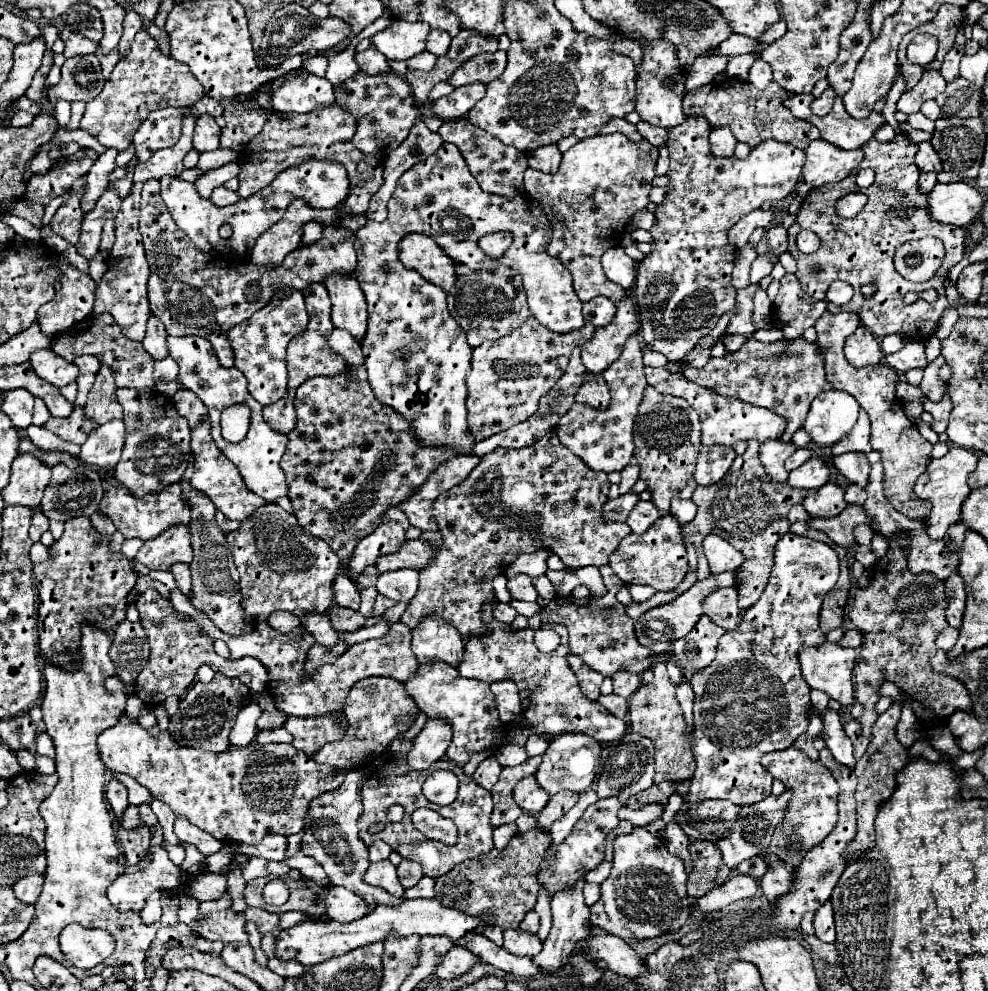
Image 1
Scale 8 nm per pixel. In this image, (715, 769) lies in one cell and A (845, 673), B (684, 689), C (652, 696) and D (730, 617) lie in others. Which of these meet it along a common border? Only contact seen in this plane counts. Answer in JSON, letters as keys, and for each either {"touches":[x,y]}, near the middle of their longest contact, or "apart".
{"A":{"touches":[799,662]},"B":{"touches":[692,705]},"C":{"touches":[693,755]},"D":{"touches":[737,624]}}

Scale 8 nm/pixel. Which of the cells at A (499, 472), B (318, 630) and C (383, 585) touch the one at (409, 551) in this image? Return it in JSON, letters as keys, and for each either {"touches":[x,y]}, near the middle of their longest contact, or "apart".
{"A":{"touches":[437,552]},"B":"apart","C":{"touches":[399,569]}}

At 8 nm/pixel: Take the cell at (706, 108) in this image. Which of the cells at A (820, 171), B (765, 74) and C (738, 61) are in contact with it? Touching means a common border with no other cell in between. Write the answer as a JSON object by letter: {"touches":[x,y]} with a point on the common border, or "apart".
{"A":{"touches":[811,141]},"B":{"touches":[758,87]},"C":{"touches":[735,79]}}

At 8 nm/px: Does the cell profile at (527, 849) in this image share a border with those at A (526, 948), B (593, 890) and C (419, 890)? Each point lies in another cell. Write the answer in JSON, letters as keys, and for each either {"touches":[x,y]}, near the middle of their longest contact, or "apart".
{"A":{"touches":[510,928]},"B":"apart","C":{"touches":[434,887]}}

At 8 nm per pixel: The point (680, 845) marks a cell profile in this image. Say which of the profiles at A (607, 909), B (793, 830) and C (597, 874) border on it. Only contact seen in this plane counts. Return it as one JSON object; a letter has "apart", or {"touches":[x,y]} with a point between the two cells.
{"A":{"touches":[675,855]},"B":"apart","C":"apart"}

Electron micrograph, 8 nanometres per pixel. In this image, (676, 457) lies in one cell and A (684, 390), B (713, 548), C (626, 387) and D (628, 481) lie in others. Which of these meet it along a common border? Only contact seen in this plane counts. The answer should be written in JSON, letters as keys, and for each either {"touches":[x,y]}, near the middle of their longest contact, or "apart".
{"A":{"touches":[687,403]},"B":"apart","C":{"touches":[634,421]},"D":{"touches":[637,465]}}

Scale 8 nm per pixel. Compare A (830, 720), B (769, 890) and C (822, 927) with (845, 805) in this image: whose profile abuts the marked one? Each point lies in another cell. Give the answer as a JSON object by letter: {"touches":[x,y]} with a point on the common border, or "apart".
{"A":{"touches":[837,761]},"B":{"touches":[787,892]},"C":{"touches":[821,905]}}

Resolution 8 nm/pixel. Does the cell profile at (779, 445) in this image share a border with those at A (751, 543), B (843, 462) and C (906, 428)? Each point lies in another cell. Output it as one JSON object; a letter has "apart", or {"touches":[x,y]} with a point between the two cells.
{"A":{"touches":[765,469]},"B":"apart","C":"apart"}

